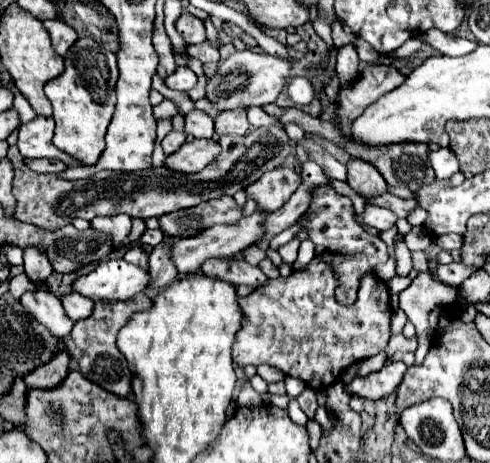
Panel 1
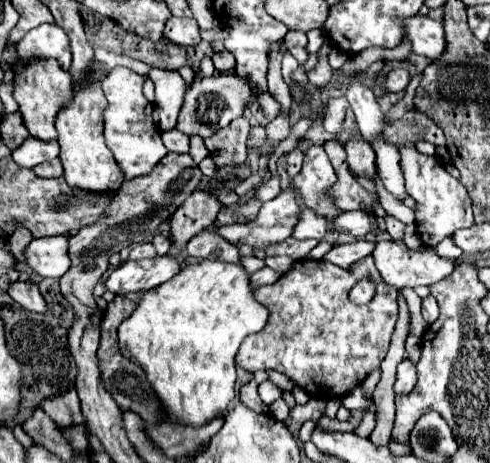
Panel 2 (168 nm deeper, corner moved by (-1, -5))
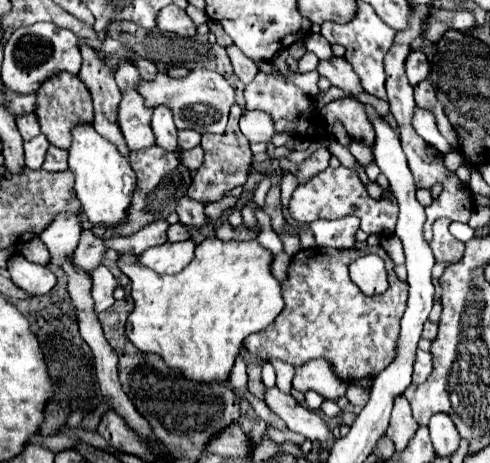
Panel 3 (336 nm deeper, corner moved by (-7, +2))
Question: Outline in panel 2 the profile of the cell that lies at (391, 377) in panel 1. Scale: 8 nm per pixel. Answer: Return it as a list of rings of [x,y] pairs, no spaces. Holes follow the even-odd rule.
[[[404,359],[400,365],[398,365],[398,375],[396,375],[396,385],[394,385],[394,393],[396,395],[406,395],[414,389],[414,383],[416,383],[416,369],[414,365]]]

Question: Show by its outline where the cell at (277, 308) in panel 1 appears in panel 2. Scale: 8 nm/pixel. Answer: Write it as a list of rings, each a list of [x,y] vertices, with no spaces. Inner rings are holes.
[[[370,255],[348,269],[314,259],[296,261],[274,285],[254,291],[256,301],[270,311],[270,317],[262,331],[244,339],[236,363],[246,371],[280,371],[316,399],[342,397],[386,357],[398,317],[396,295],[398,289],[382,283]],[[362,279],[372,279],[378,289],[370,303],[354,305],[348,301],[348,291]]]

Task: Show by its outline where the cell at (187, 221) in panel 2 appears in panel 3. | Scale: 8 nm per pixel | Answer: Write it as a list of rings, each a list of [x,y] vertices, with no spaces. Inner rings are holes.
[[[234,104],[230,108],[230,120],[228,120],[228,128],[222,136],[214,136],[214,134],[202,134],[202,150],[204,150],[204,160],[200,164],[200,168],[196,170],[192,184],[188,188],[188,196],[192,196],[194,200],[202,202],[202,204],[210,204],[220,200],[228,190],[232,190],[234,186],[244,186],[246,184],[246,176],[248,176],[248,168],[250,168],[250,160],[252,160],[252,152],[250,152],[250,144],[248,138],[240,132],[238,128],[238,120],[242,116],[242,108],[238,104]]]

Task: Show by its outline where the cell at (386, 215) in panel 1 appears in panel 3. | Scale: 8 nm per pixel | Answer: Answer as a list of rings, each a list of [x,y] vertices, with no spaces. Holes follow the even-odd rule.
[[[344,216],[336,220],[316,220],[310,224],[310,230],[318,246],[328,246],[338,250],[354,248],[358,228],[360,220],[356,220],[356,216]]]

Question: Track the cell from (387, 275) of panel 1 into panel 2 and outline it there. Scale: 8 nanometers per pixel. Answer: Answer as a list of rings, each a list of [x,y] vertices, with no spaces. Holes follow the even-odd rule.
[[[380,241],[372,253],[376,269],[380,271],[384,283],[402,289],[402,287],[418,287],[418,285],[432,285],[454,271],[454,261],[438,257],[434,249],[426,251],[408,251],[396,241]]]

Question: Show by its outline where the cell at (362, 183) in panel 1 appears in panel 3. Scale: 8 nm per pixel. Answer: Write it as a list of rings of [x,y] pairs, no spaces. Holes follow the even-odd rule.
[[[354,96],[338,98],[338,100],[330,102],[330,104],[326,104],[320,113],[324,116],[327,132],[331,132],[334,122],[340,120],[348,134],[362,140],[366,146],[374,144],[374,138],[376,138],[374,126],[366,116],[364,104],[358,102]]]

